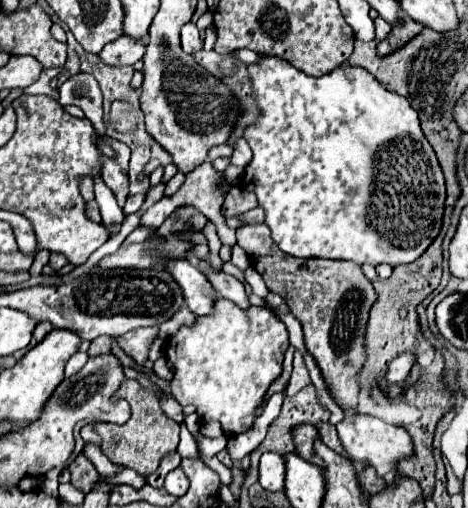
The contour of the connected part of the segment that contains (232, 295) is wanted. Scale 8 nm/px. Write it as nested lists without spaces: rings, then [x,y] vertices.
[[[199,261],[199,267],[203,267],[201,271],[205,271],[205,275],[209,277],[211,285],[215,287],[215,291],[223,297],[223,299],[229,299],[233,301],[235,305],[239,305],[239,309],[249,309],[251,303],[247,299],[247,293],[245,293],[245,287],[239,279],[235,279],[233,275],[227,275],[223,271],[215,273],[209,269],[209,263],[207,261]]]

